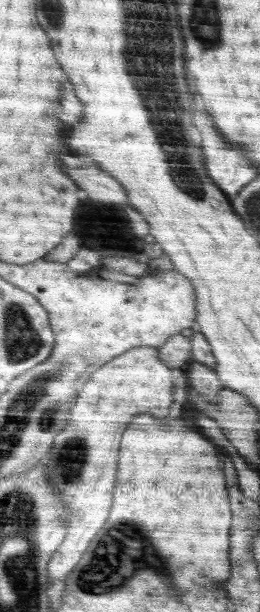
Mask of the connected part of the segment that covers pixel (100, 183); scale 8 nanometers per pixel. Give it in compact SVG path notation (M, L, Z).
M62 161L60 165L80 185L80 189L86 191L90 201L112 203L112 205L126 203L126 193L120 187L120 183L114 177L110 177L108 173L104 173L102 169L98 169L98 167L76 169L76 167L68 167L66 161Z

